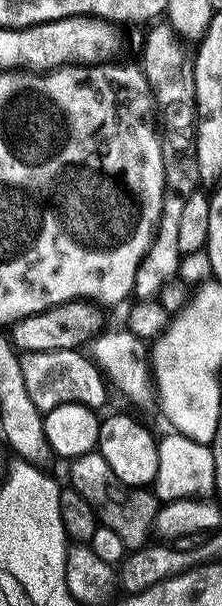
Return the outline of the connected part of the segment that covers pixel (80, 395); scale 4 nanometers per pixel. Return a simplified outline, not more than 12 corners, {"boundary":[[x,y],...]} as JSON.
{"boundary":[[82,350],[22,352],[42,413],[107,403],[109,384]]}

